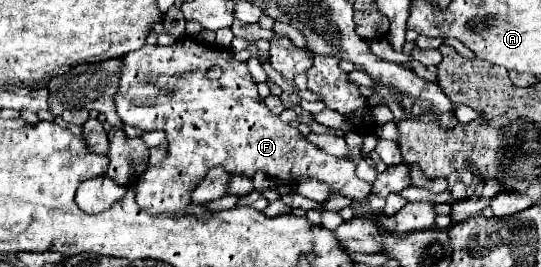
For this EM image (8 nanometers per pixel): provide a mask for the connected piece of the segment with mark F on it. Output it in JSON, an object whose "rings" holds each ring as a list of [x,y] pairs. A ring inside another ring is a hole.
{"rings":[[[182,37],[174,45],[144,45],[138,51],[126,53],[120,59],[120,83],[114,95],[114,105],[118,117],[132,127],[140,127],[142,131],[162,129],[166,133],[166,143],[170,157],[156,167],[148,167],[142,175],[142,181],[136,185],[136,203],[148,211],[150,215],[162,213],[178,213],[190,205],[190,189],[198,179],[206,175],[206,169],[214,165],[222,165],[230,175],[246,175],[252,177],[256,171],[266,173],[268,177],[276,177],[282,181],[300,181],[314,177],[318,181],[328,183],[330,193],[340,193],[350,199],[364,199],[370,193],[370,183],[360,181],[356,177],[356,165],[342,157],[332,157],[312,145],[296,127],[282,123],[278,115],[274,115],[264,101],[258,97],[256,81],[248,73],[246,63],[238,63],[228,49],[212,47],[196,43],[192,37]],[[218,65],[222,69],[222,77],[210,81],[206,73]],[[168,87],[178,87],[174,97],[166,95]]]}

